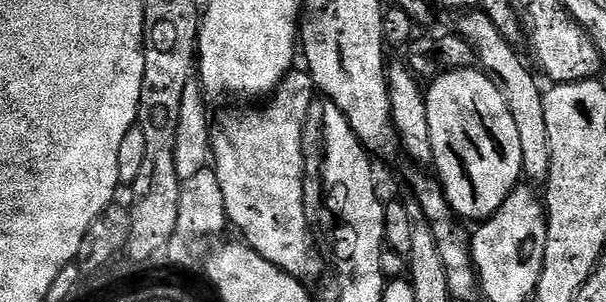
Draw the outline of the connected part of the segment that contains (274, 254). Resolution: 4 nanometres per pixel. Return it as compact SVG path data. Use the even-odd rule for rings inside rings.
M288 73L279 83L278 89L270 96L268 107L263 107L260 111L239 111L236 115L227 115L223 119L223 124L218 124L211 141L211 154L213 156L213 168L217 175L218 184L221 185L222 196L224 197L224 211L227 214L227 222L231 227L235 226L240 231L242 242L252 247L258 255L265 257L277 269L292 275L294 279L308 281L315 279L323 271L323 259L319 256L319 251L315 248L315 239L311 236L311 223L307 220L307 187L303 184L303 178L307 175L307 155L303 152L303 138L307 135L307 122L311 119L311 106L315 103L317 88L310 74L295 75Z

